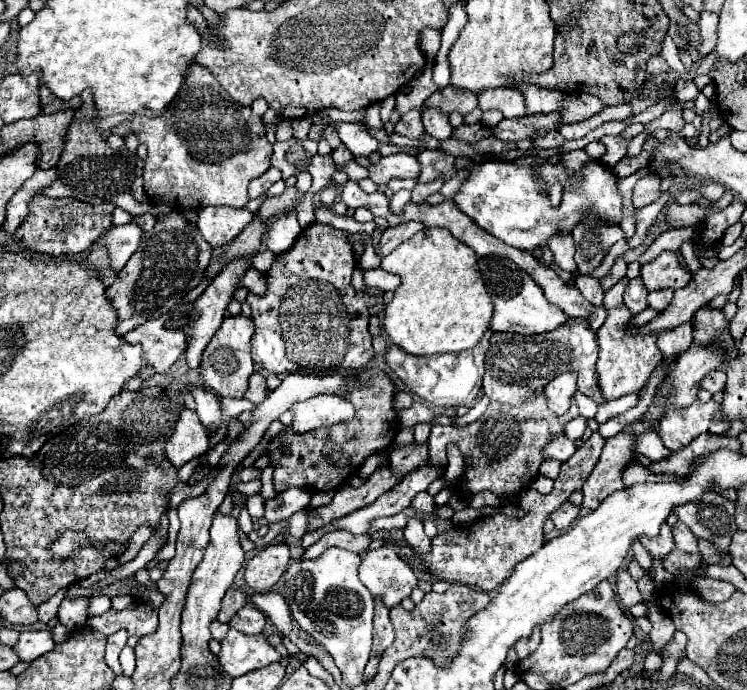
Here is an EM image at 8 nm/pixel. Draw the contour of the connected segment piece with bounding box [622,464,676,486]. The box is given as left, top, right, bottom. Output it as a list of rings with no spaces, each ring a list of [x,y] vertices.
[[[628,464],[626,470],[622,472],[622,480],[624,480],[626,486],[636,484],[636,482],[658,482],[658,480],[674,480],[674,478],[676,476],[658,476],[658,474],[652,474],[642,464]]]

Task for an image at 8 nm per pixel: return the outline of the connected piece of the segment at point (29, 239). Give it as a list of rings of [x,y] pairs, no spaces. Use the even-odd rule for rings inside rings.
[[[34,196],[30,202],[30,216],[26,222],[14,232],[14,238],[24,242],[30,250],[58,256],[58,254],[78,254],[88,250],[102,232],[112,228],[112,210],[114,204],[100,204],[92,206],[80,202],[76,198],[48,198],[48,196]]]

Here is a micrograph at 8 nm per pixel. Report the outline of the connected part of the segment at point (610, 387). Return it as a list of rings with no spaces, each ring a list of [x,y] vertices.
[[[624,276],[618,284],[614,284],[610,290],[606,290],[604,306],[608,308],[608,316],[602,324],[602,328],[596,332],[600,356],[596,362],[598,372],[598,386],[604,396],[604,400],[616,400],[624,394],[638,392],[650,378],[652,370],[662,362],[662,354],[656,348],[656,336],[626,336],[626,324],[632,318],[630,310],[622,302],[622,292],[628,284],[628,276]]]

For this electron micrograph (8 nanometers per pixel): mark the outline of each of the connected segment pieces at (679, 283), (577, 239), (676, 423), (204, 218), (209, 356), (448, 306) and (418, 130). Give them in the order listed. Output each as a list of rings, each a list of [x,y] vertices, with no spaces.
[[[662,252],[658,258],[642,266],[642,280],[648,290],[678,290],[690,282],[690,272],[678,262],[676,252]]]
[[[586,218],[574,228],[574,246],[576,246],[576,264],[580,274],[592,274],[604,256],[608,254],[610,246],[624,238],[624,232],[620,226],[602,224],[594,218]]]
[[[696,400],[686,412],[670,412],[666,420],[660,420],[658,424],[658,436],[662,438],[664,446],[668,450],[678,450],[686,446],[694,436],[698,434],[724,434],[730,424],[726,422],[716,422],[714,416],[720,412],[720,404],[710,400],[710,402],[700,402]]]
[[[202,208],[198,212],[198,230],[212,246],[224,246],[232,242],[242,228],[252,220],[252,212],[246,208]]]
[[[242,314],[238,316],[226,316],[220,330],[216,336],[210,340],[206,350],[202,352],[202,362],[200,362],[200,378],[206,390],[218,394],[218,396],[228,396],[228,398],[244,398],[246,388],[248,388],[248,378],[250,372],[254,372],[254,362],[250,358],[250,338],[254,334],[254,324],[250,318],[244,318]]]
[[[424,228],[382,258],[382,268],[402,278],[392,302],[384,310],[384,330],[408,354],[442,354],[474,348],[490,328],[494,304],[472,248],[456,240],[446,228]]]
[[[410,110],[408,114],[404,114],[398,124],[394,126],[394,132],[396,134],[402,134],[406,138],[412,138],[412,140],[418,140],[422,134],[424,134],[424,128],[422,128],[422,120],[420,120],[420,110]]]

